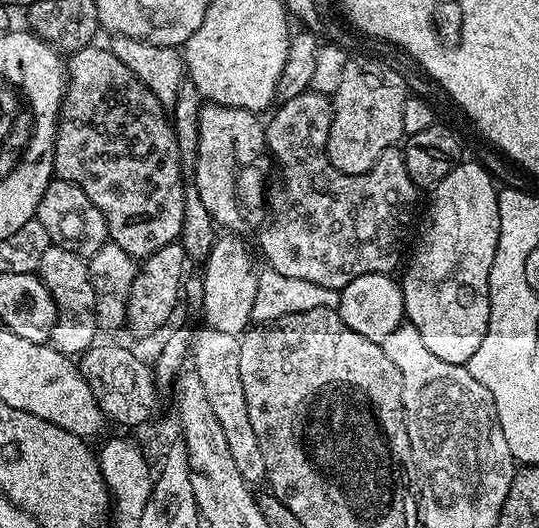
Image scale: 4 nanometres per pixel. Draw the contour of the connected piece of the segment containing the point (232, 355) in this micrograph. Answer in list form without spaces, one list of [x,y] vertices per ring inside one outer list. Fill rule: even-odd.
[[[208,328],[194,335],[193,362],[194,373],[201,376],[201,384],[205,384],[205,396],[209,404],[213,404],[213,412],[225,432],[225,440],[229,444],[229,452],[237,460],[237,468],[250,471],[251,462],[262,463],[263,453],[259,450],[259,441],[255,437],[253,424],[247,411],[245,388],[241,382],[241,348],[239,338],[226,332]]]

